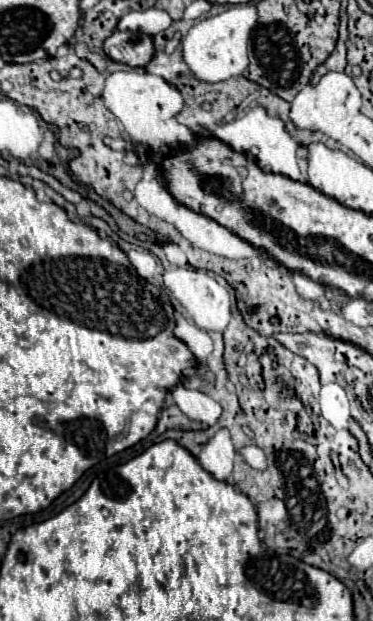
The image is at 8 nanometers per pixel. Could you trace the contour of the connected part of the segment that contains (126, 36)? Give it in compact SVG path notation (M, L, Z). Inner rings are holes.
M114 31L104 41L104 53L118 63L130 65L130 67L144 67L152 55L152 37L132 31Z

